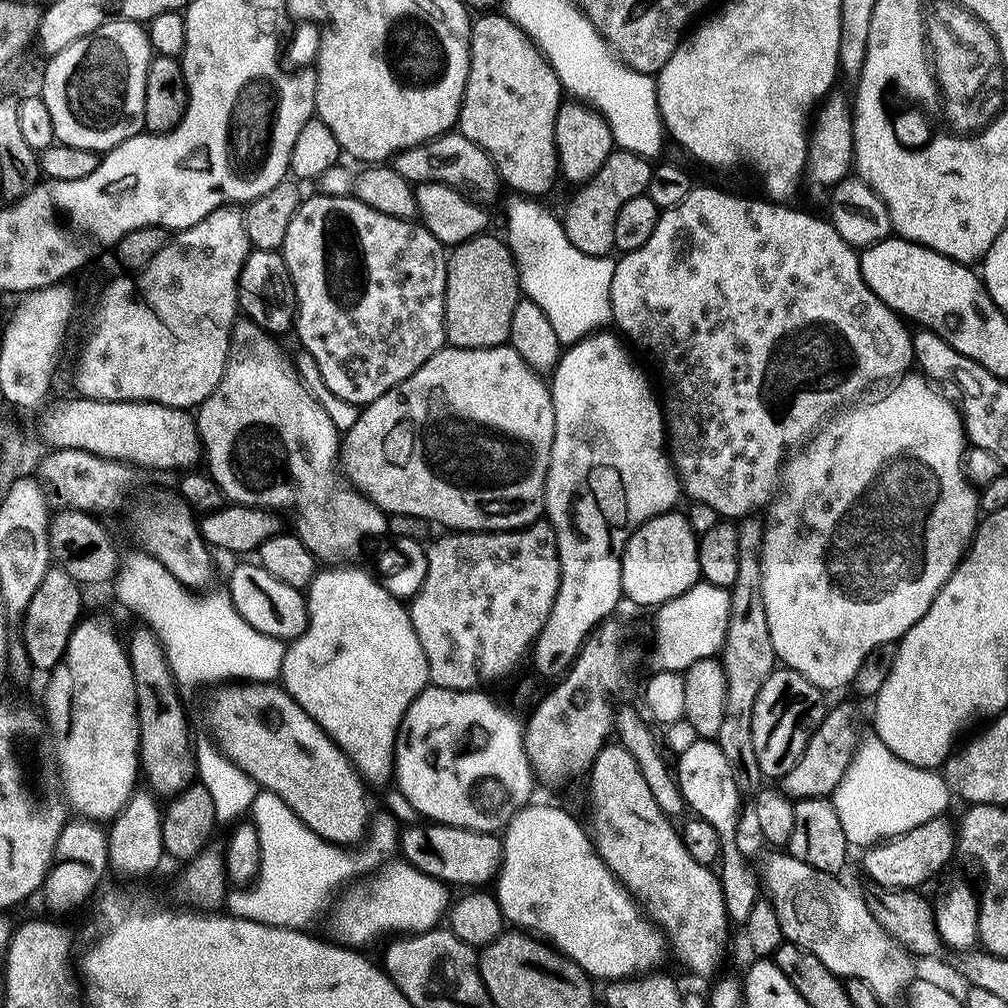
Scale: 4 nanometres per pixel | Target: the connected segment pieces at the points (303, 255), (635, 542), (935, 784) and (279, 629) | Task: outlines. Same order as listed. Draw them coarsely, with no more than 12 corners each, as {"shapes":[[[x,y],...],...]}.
{"shapes":[[[355,196],[301,199],[294,333],[374,402],[445,347],[446,248]],[[683,511],[647,520],[620,559],[623,595],[659,606],[700,580]],[[861,739],[830,799],[849,845],[941,815],[942,776]],[[259,563],[240,564],[227,594],[262,634],[296,640],[305,593]]]}

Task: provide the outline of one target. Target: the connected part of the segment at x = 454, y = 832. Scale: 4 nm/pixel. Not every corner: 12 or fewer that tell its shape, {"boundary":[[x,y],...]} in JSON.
{"boundary":[[435,822],[400,832],[398,852],[448,886],[484,886],[502,840]]}

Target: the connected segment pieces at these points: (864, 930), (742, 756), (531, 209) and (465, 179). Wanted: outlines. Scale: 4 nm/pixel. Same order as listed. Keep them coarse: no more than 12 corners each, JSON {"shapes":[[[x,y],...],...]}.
{"shapes":[[[769,851],[762,888],[785,941],[881,1005],[917,961],[839,875]],[[763,519],[738,524],[714,737],[742,794],[762,787],[754,702],[778,666],[762,602]],[[523,194],[508,236],[527,299],[561,345],[612,319],[616,260],[582,254]],[[459,130],[396,153],[414,186],[445,184],[492,206],[494,162]]]}

